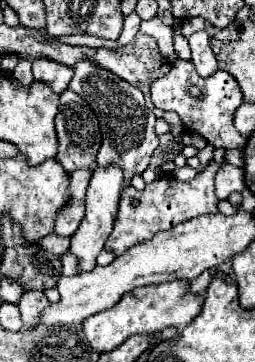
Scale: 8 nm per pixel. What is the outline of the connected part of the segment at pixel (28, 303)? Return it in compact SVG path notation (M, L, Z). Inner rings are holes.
M26 291L22 295L22 301L18 303L18 309L22 313L22 321L24 321L24 329L36 327L40 323L42 311L48 305L50 305L50 301L46 299L46 295L42 291Z

